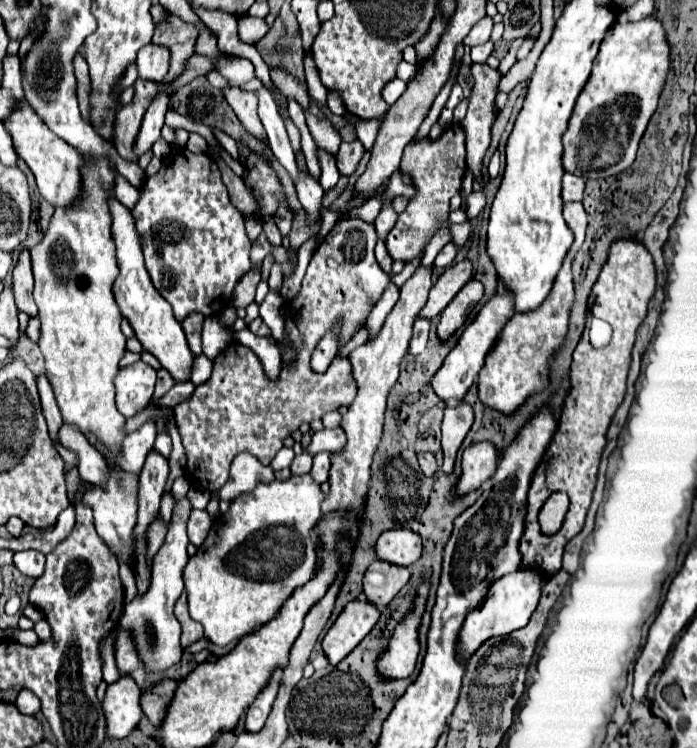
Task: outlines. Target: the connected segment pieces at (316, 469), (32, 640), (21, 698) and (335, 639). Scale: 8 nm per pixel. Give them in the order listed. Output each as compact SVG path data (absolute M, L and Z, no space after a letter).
M316 454L314 456L314 464L312 464L312 470L310 470L310 476L316 484L324 484L328 480L328 470L330 470L330 454Z
M20 630L20 632L14 636L14 640L20 642L20 644L24 644L24 646L36 646L36 644L40 642L40 638L36 636L34 630Z
M22 690L22 692L18 694L18 698L16 698L14 704L16 704L16 708L18 708L20 712L30 714L30 716L34 716L34 714L40 712L40 700L36 698L36 694L32 694L32 692L28 692L28 690Z
M366 598L348 602L322 640L322 648L330 664L336 666L342 658L346 658L376 626L378 618L380 610Z

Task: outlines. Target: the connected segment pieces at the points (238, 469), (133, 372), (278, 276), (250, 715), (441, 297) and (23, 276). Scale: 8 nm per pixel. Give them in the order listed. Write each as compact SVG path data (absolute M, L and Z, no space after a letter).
M242 452L232 460L232 482L218 490L218 500L234 500L242 492L250 492L258 482L272 482L274 472L270 466L258 462L256 456Z
M138 360L122 368L114 382L116 382L116 406L124 416L130 418L148 406L156 384L156 370Z
M272 266L272 272L270 272L270 278L268 278L268 286L270 286L270 290L272 292L278 292L280 294L280 290L282 290L282 272L280 272L280 266Z
M282 670L276 672L276 676L272 676L270 684L258 694L258 698L252 702L252 706L248 708L246 712L246 730L260 730L260 726L264 726L268 714L270 714L270 708L272 708L272 702L276 698L276 690L278 690L278 682L280 682L280 674Z
M468 258L446 268L446 272L432 286L424 312L420 312L420 316L426 316L426 318L438 316L468 280L472 280L472 262Z
M22 250L18 264L14 268L14 298L16 298L16 306L18 310L26 312L28 316L38 316L38 308L34 304L32 298L32 290L34 290L34 274L32 274L32 262L30 262L30 252Z

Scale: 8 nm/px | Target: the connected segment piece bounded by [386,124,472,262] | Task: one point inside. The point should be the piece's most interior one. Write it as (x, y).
(436, 167)

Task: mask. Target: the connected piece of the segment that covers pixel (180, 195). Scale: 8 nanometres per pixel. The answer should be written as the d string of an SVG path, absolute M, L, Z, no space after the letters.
M188 148L170 152L162 160L162 168L148 176L140 188L140 198L132 208L132 216L142 238L146 270L156 290L172 304L176 320L184 320L190 312L216 316L230 304L234 286L252 270L250 240L244 232L244 214L230 202L220 170L210 154L194 154Z

